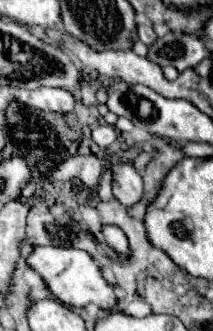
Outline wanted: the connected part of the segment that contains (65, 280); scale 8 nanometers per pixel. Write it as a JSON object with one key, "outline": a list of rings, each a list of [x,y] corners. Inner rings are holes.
{"outline":[[[38,246],[28,256],[28,264],[44,276],[50,292],[64,304],[84,308],[90,302],[96,304],[102,310],[112,310],[118,302],[114,286],[108,284],[108,280],[102,276],[100,266],[94,262],[94,258],[78,248],[58,248],[58,246]]]}

